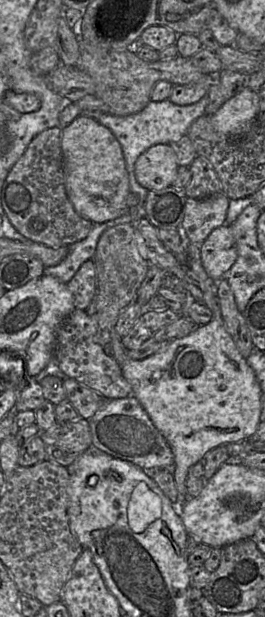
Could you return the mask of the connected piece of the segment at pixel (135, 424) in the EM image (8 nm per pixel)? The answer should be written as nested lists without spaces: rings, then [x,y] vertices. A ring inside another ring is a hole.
[[[133,395],[105,399],[95,415],[88,420],[92,444],[100,451],[130,462],[144,471],[166,469],[174,475],[174,455],[164,436]]]

